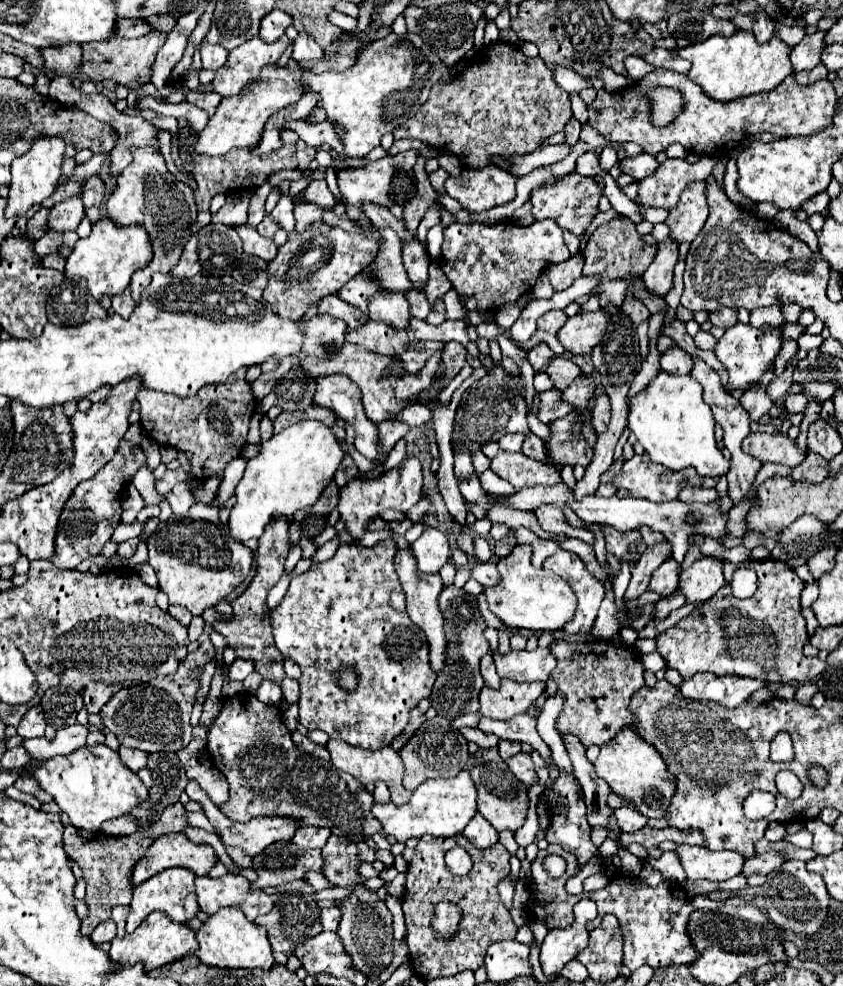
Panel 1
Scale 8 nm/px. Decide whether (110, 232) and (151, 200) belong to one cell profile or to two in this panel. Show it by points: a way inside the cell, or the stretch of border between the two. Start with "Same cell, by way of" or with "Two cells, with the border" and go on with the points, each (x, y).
Two cells, with the border (109, 216), (121, 226), (133, 224), (144, 226), (148, 235), (152, 238), (153, 259), (147, 267), (136, 271), (132, 275), (129, 288)

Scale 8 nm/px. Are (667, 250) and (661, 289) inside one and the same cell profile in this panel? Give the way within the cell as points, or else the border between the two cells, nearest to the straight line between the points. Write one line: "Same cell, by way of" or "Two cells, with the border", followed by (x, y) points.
Same cell, by way of (659, 270)

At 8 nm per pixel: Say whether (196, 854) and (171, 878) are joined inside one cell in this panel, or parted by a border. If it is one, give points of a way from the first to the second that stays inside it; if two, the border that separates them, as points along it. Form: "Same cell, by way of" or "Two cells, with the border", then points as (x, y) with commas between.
Two cells, with the border (135, 885), (144, 883), (144, 881), (153, 877), (156, 873), (176, 867), (190, 869), (197, 876)

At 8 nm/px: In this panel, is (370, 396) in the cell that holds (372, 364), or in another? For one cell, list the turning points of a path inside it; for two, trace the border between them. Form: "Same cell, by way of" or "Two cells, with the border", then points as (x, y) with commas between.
Same cell, by way of (363, 380)

